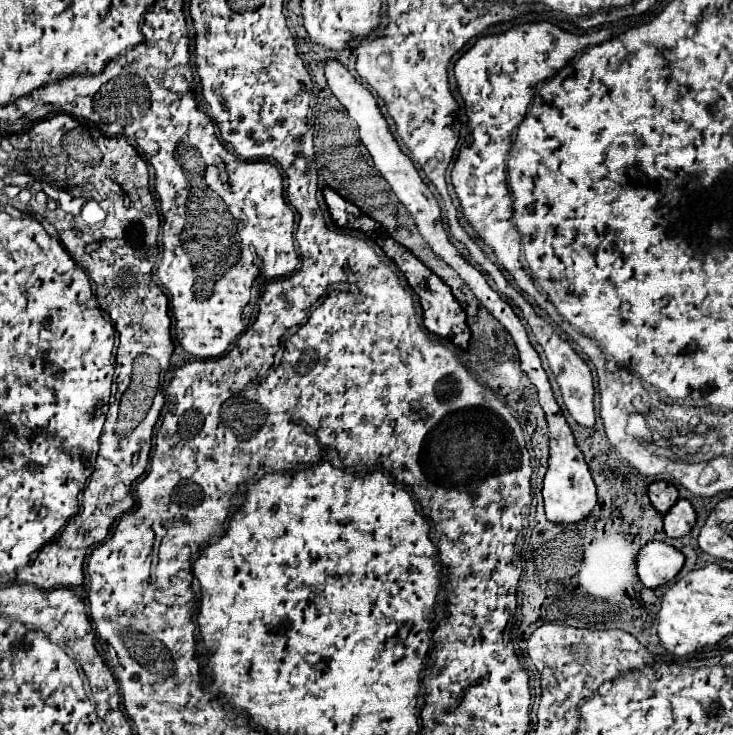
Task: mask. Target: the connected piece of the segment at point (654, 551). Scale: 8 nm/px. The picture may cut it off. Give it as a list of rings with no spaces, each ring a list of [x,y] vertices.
[[[662,541],[646,543],[636,557],[638,577],[646,587],[660,587],[672,581],[684,565],[684,555]]]

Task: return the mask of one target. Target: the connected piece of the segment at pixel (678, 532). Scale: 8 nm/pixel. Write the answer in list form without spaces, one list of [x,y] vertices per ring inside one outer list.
[[[678,499],[676,505],[664,515],[664,531],[668,537],[678,539],[684,537],[696,521],[696,513],[688,499]]]

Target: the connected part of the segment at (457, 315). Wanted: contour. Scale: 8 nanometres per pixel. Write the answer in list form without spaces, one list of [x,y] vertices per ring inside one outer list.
[[[392,237],[384,239],[382,249],[398,265],[398,269],[406,275],[410,287],[420,295],[420,305],[424,309],[424,325],[426,325],[426,329],[430,333],[434,333],[434,335],[450,339],[454,345],[458,345],[462,349],[466,349],[468,341],[470,341],[470,329],[466,325],[466,315],[462,315],[462,307],[458,305],[458,301],[454,299],[454,295],[450,293],[450,287],[446,283],[442,283],[440,277],[434,275],[420,259],[416,259],[412,251],[408,251],[404,245],[400,245],[398,241],[394,241]]]

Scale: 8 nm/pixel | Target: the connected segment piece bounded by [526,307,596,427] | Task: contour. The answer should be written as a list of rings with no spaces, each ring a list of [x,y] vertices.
[[[530,307],[530,315],[526,315],[526,321],[528,321],[532,333],[536,335],[538,343],[542,345],[542,349],[544,349],[544,353],[546,353],[548,367],[552,369],[552,373],[554,373],[554,377],[556,377],[556,383],[558,383],[558,387],[560,387],[560,391],[562,391],[564,405],[566,405],[566,409],[570,411],[572,419],[574,419],[576,423],[580,423],[582,427],[592,427],[594,421],[596,421],[596,413],[594,413],[594,403],[592,403],[592,399],[594,399],[594,387],[592,387],[590,367],[588,367],[588,365],[584,363],[584,359],[570,347],[570,343],[564,341],[564,339],[552,329],[552,325],[550,325],[546,319],[542,319],[540,315],[534,313],[532,307]]]

